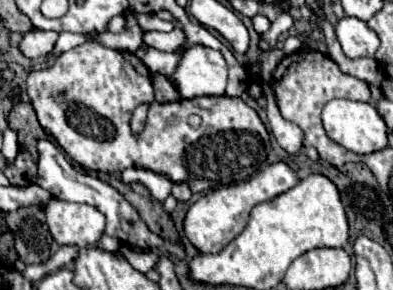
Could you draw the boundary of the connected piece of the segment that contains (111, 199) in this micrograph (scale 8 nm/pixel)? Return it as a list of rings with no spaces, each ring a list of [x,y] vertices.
[[[43,139],[43,141],[39,141],[37,149],[39,149],[39,163],[37,163],[37,181],[35,183],[39,187],[43,187],[45,191],[49,191],[55,199],[69,201],[69,203],[85,203],[85,205],[91,205],[91,207],[99,209],[105,215],[105,221],[107,221],[105,223],[105,235],[119,239],[123,245],[141,247],[141,249],[153,249],[153,247],[157,249],[157,247],[163,245],[163,239],[147,229],[147,225],[141,221],[141,217],[135,211],[135,207],[131,207],[123,199],[123,195],[119,195],[119,191],[115,191],[111,185],[103,183],[97,177],[91,177],[87,173],[77,171],[67,161],[63,149],[57,147],[53,141]]]

